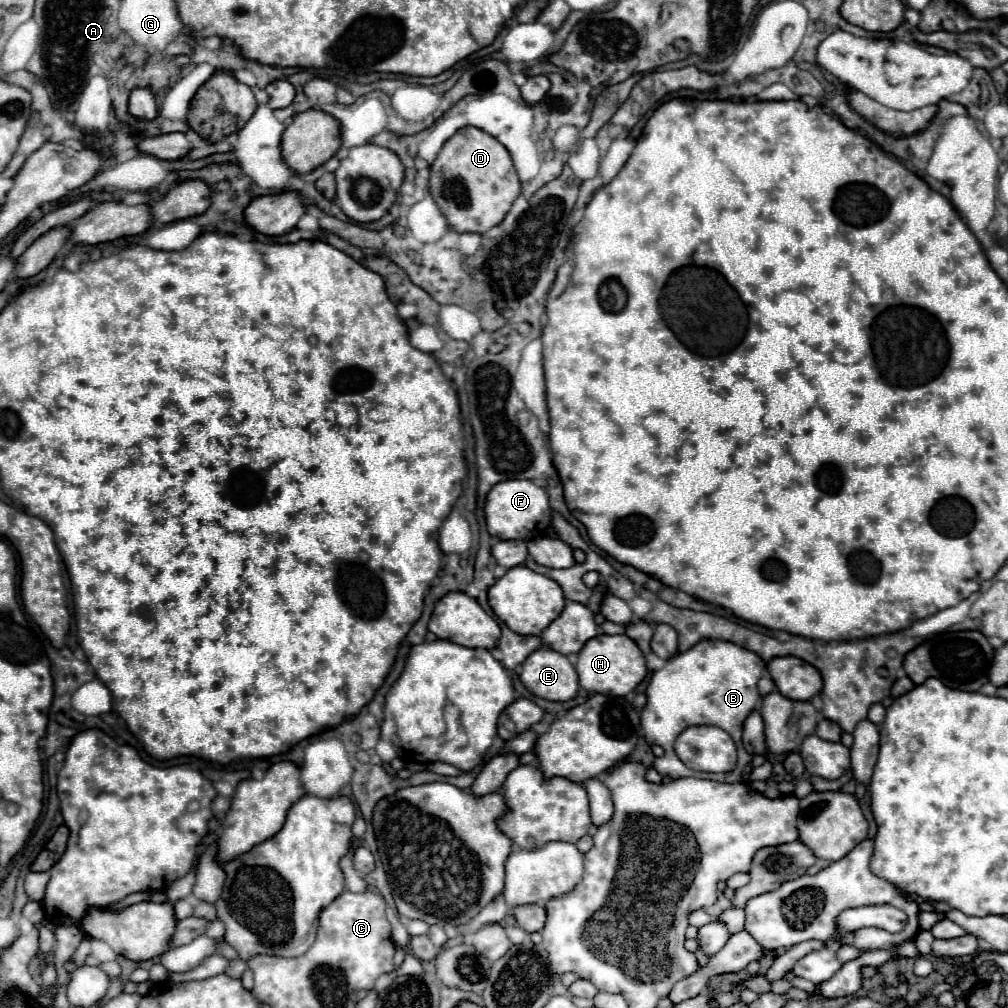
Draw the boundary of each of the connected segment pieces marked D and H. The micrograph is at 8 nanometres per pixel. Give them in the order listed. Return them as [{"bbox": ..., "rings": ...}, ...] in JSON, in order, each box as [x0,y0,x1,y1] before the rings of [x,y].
[{"bbox":[428,127,522,235],"rings":[[[462,127],[430,165],[428,189],[456,233],[484,235],[504,221],[522,187],[506,147],[476,127]]]},{"bbox":[576,633,648,697],"rings":[[[604,633],[590,639],[582,647],[582,651],[578,653],[576,671],[582,689],[586,689],[588,693],[600,693],[612,697],[626,697],[642,683],[642,679],[648,673],[642,651],[632,639],[628,639],[628,635],[604,635]]]}]

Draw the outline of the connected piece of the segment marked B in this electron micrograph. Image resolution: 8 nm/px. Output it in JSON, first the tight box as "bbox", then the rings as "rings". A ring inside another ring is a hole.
{"bbox":[642,641,766,783],"rings":[[[700,641],[686,653],[678,653],[668,659],[660,671],[652,673],[652,679],[646,689],[646,705],[642,709],[642,731],[644,739],[650,745],[660,745],[664,757],[654,761],[654,769],[664,777],[702,777],[724,783],[742,781],[742,769],[752,761],[742,745],[742,725],[744,719],[756,709],[760,701],[758,681],[766,669],[766,663],[752,651],[738,647],[728,641]],[[688,725],[716,725],[730,733],[738,747],[738,765],[732,773],[700,773],[688,769],[674,753],[674,739]]]}

